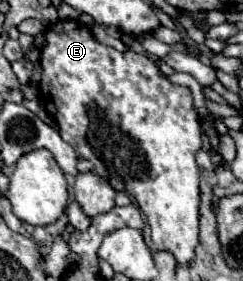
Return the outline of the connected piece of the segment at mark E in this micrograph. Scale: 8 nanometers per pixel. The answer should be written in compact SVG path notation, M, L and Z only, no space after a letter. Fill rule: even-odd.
M57 21L55 25L51 25L45 31L45 37L47 39L45 39L45 45L41 49L43 79L39 83L39 89L41 89L41 99L43 99L49 115L55 117L55 121L57 121L57 125L61 129L61 137L75 149L77 157L83 157L83 159L91 161L97 175L107 179L111 183L111 187L115 187L115 191L127 193L133 199L133 203L141 209L141 213L145 215L145 225L149 229L149 239L145 239L149 249L169 251L179 265L191 263L193 257L195 257L195 247L199 243L199 203L201 203L201 197L199 197L199 167L195 163L195 153L201 149L201 121L199 121L197 109L193 105L191 91L187 87L183 87L183 85L175 85L175 83L167 81L159 73L155 63L151 59L147 59L145 55L139 55L139 53L133 53L133 51L121 53L121 51L117 51L113 47L107 47L107 45L99 43L93 37L91 29L87 31L83 27L83 23L79 23L79 21Z

